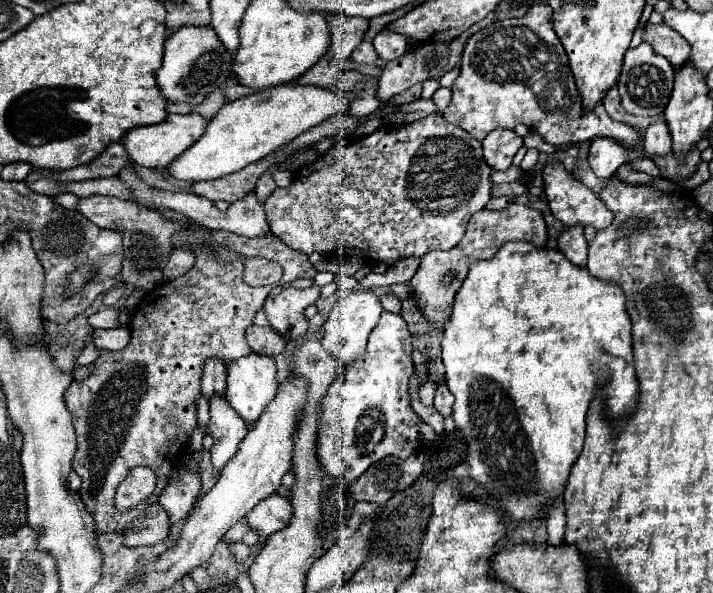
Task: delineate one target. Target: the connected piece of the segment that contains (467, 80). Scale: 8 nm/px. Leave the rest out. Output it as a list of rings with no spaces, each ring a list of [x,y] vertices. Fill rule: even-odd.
[[[534,4],[526,16],[502,20],[498,30],[482,28],[468,38],[460,74],[452,84],[452,102],[442,116],[476,140],[484,140],[496,128],[514,128],[516,124],[536,130],[542,140],[554,146],[600,136],[612,138],[632,152],[644,140],[632,126],[606,116],[602,102],[592,112],[582,114],[566,52],[552,30],[552,8],[548,4]]]

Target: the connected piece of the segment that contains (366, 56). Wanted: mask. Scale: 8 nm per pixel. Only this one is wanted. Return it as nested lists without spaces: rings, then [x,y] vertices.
[[[362,42],[354,48],[352,52],[352,58],[358,62],[358,64],[372,64],[378,60],[378,54],[374,50],[374,46],[370,42]]]

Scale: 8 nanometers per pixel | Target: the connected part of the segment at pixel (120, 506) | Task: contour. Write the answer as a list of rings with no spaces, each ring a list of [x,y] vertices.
[[[136,466],[130,470],[130,474],[124,478],[124,484],[116,490],[116,510],[128,512],[146,498],[152,496],[156,488],[156,474],[148,466]]]

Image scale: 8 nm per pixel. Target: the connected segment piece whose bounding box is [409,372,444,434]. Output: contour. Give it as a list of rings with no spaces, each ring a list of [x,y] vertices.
[[[416,372],[412,374],[409,385],[409,395],[411,400],[411,406],[413,410],[422,418],[422,422],[426,422],[426,424],[430,424],[432,428],[434,428],[434,432],[436,434],[442,434],[442,430],[444,430],[444,418],[436,412],[436,408],[434,406],[425,406],[423,405],[418,397],[419,391],[419,382],[418,376],[416,376]]]

